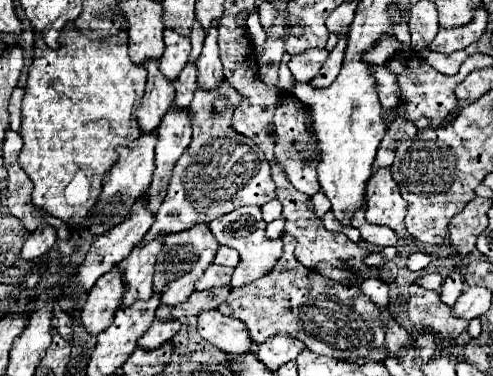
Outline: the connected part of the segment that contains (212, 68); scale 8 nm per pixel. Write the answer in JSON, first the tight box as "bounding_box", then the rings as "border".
{"bounding_box":[196,20,224,90],"border":[[[216,20],[208,28],[202,54],[196,60],[196,66],[198,66],[198,84],[202,88],[206,88],[206,90],[216,88],[216,84],[224,80],[222,64],[220,64],[220,58],[218,58],[218,30],[216,30],[218,24],[220,24],[220,20]]]}

